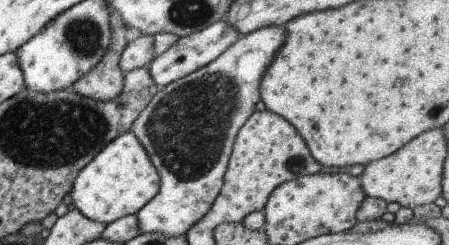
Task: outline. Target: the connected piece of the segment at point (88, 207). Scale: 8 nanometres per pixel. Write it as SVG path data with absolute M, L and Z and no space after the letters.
M128 131L107 143L74 177L69 195L78 211L106 225L142 209L159 190L160 178L139 139Z

